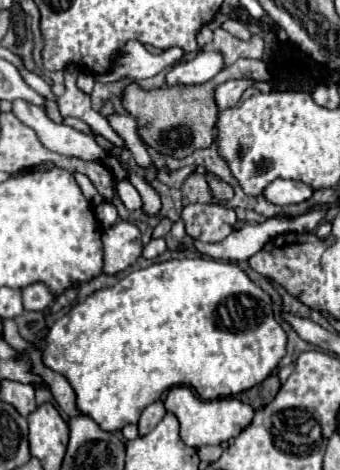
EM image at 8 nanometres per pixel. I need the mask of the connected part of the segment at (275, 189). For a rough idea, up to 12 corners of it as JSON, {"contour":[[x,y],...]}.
{"contour":[[275,180],[267,200],[281,206],[305,202],[313,190],[303,182]]}

